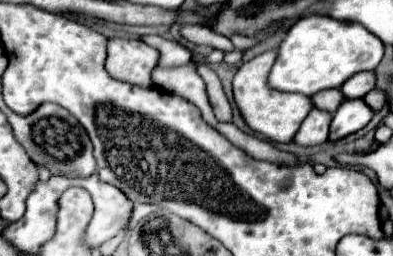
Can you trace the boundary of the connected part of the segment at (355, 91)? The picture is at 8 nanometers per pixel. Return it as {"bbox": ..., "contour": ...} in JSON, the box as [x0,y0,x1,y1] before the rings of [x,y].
{"bbox":[340,71,376,99],"contour":[[[362,71],[362,73],[350,77],[340,89],[346,99],[356,99],[356,97],[364,97],[366,93],[370,93],[374,89],[374,85],[376,85],[376,73]]]}

